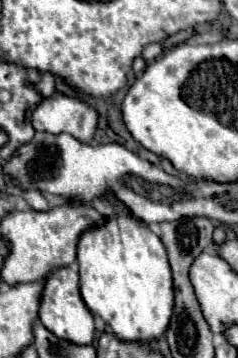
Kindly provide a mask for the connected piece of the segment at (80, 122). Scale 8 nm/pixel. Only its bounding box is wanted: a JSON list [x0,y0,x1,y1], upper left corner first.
[33,95,97,141]

